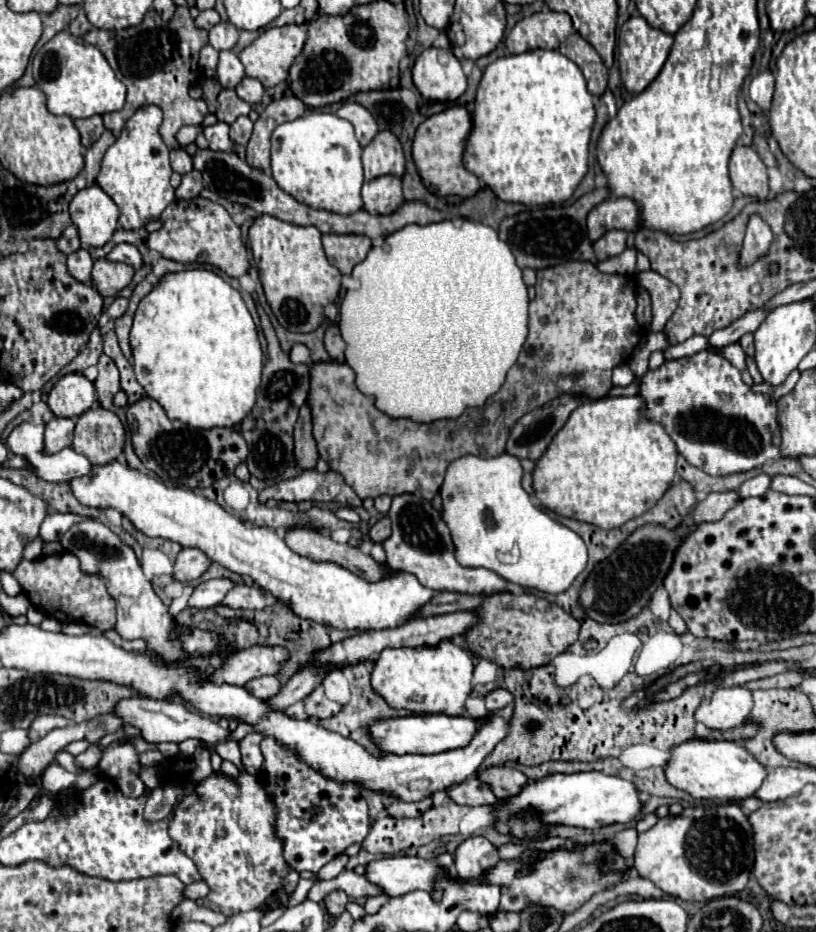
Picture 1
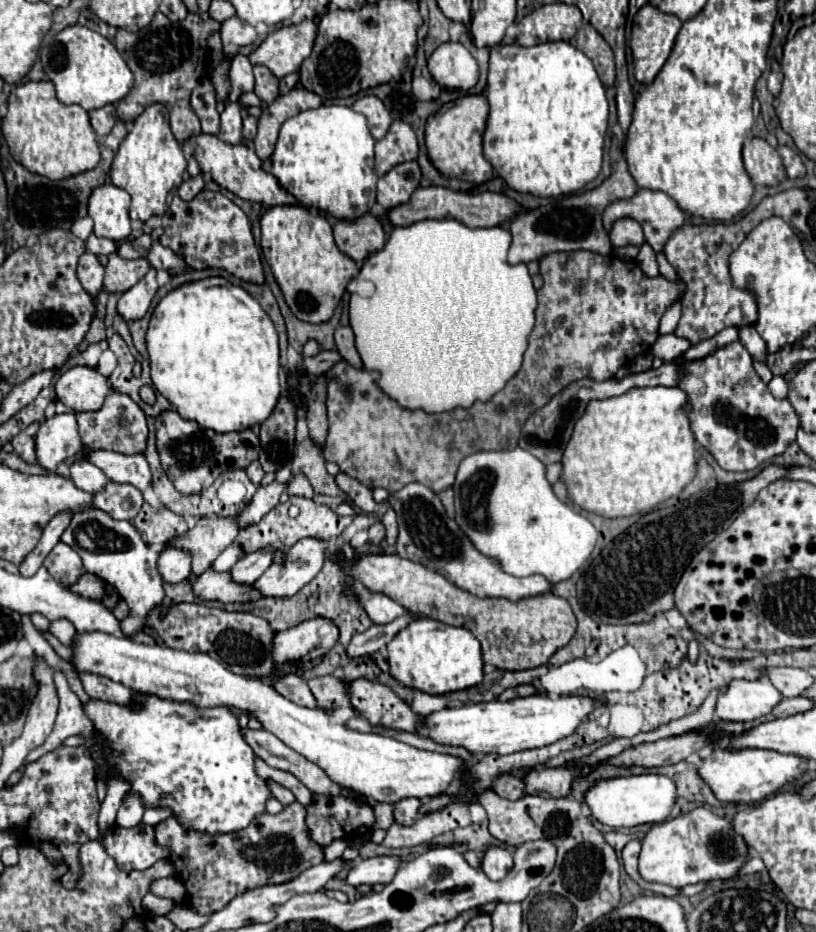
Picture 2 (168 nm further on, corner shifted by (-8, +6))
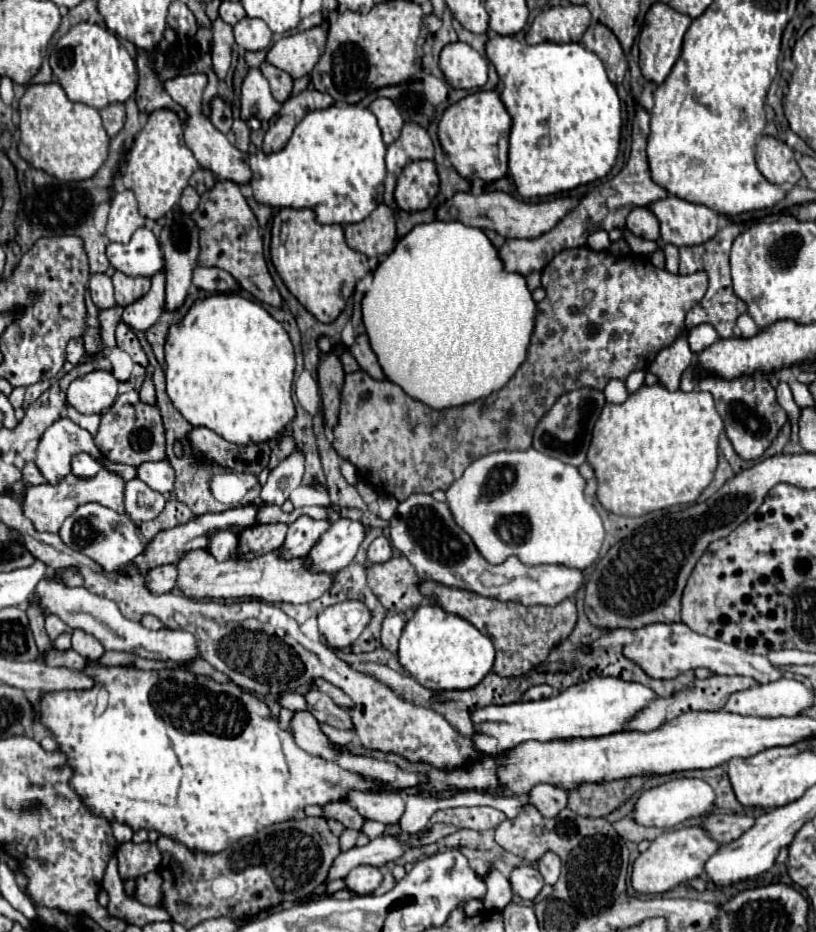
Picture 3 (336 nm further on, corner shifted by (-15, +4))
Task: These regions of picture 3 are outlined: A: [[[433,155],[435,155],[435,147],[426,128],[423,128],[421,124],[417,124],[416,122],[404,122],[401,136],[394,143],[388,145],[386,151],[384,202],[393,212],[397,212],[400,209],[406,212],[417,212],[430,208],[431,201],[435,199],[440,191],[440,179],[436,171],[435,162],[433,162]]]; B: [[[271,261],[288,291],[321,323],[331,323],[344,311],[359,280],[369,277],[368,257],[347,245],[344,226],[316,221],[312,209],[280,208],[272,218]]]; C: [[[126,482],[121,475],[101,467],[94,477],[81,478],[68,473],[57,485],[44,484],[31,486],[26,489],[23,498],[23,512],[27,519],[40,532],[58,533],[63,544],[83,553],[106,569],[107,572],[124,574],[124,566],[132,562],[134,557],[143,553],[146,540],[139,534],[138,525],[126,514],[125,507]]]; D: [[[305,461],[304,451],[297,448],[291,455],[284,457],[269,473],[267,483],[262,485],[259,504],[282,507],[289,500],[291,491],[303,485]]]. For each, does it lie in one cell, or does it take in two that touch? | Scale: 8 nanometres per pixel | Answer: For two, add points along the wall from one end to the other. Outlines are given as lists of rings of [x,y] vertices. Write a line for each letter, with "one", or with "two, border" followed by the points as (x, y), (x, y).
A: two, border (432, 160), (414, 159), (401, 170), (393, 191), (395, 202), (400, 208)
B: one
C: two, border (125, 514), (119, 513), (97, 501), (84, 501), (64, 519), (58, 532)
D: one

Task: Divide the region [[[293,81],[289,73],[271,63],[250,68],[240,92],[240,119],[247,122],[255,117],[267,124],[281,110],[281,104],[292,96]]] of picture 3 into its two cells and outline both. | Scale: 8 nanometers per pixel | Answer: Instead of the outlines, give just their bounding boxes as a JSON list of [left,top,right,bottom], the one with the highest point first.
[[260,62,294,104],[239,68,281,124]]

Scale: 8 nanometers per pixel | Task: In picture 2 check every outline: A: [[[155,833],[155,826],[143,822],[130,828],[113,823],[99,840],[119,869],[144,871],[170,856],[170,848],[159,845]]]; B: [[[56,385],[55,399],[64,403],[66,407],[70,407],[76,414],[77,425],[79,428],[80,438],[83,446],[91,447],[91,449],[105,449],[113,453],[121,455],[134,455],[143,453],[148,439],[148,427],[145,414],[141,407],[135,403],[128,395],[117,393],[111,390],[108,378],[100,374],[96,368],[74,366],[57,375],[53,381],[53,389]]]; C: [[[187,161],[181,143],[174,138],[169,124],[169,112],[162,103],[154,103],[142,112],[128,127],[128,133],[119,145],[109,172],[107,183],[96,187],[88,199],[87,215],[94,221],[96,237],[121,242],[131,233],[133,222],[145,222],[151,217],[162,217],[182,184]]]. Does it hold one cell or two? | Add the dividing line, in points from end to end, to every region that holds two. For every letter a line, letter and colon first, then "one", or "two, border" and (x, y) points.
A: one
B: two, border (111, 390), (99, 409), (80, 411), (76, 414)
C: two, border (108, 181), (119, 186), (129, 195), (128, 215), (132, 222)

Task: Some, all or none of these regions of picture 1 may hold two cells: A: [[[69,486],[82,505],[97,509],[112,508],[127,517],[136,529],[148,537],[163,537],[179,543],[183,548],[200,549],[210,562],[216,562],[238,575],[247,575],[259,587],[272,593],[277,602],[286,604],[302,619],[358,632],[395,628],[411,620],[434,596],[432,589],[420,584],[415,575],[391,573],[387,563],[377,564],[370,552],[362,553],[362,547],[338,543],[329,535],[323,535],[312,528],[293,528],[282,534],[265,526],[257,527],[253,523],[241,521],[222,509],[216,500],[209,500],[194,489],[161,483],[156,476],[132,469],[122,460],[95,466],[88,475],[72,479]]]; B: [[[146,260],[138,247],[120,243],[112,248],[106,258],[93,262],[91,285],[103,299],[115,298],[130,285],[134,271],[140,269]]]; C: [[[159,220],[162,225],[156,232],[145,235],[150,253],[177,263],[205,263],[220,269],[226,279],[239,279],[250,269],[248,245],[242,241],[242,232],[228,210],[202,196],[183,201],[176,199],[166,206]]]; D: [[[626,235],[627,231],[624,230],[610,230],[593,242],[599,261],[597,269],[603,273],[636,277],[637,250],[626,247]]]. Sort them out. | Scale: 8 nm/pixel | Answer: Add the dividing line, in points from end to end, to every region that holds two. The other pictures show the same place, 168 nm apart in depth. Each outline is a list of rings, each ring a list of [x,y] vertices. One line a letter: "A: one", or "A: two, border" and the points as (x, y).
A: two, border (283, 534), (284, 541), (294, 551), (312, 560), (334, 562), (369, 581), (390, 574)
B: two, border (106, 258), (126, 263), (134, 270)
C: one
D: two, border (627, 248), (613, 256), (599, 262)

